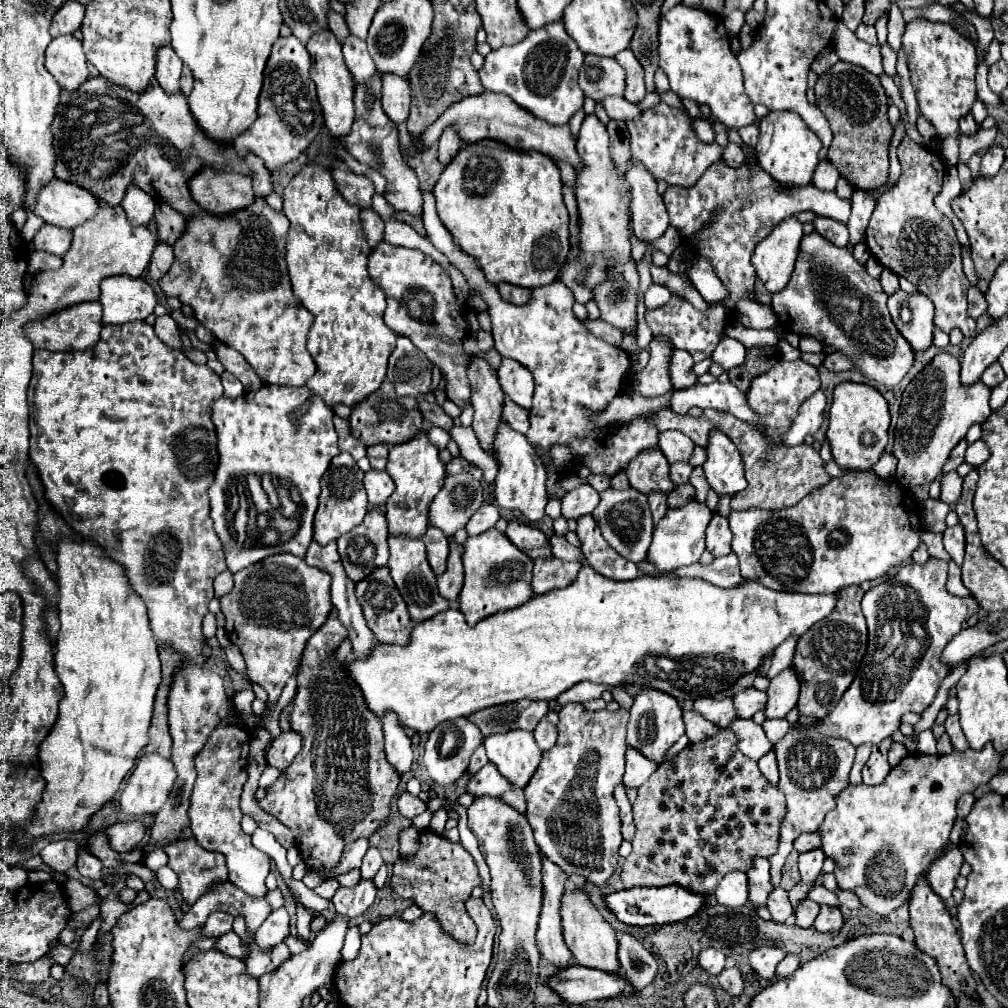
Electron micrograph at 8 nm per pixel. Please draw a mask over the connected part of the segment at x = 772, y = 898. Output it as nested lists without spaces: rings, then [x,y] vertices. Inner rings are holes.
[[[774,888],[774,892],[768,896],[768,910],[770,910],[774,922],[786,922],[786,918],[792,916],[788,892],[782,888]]]

